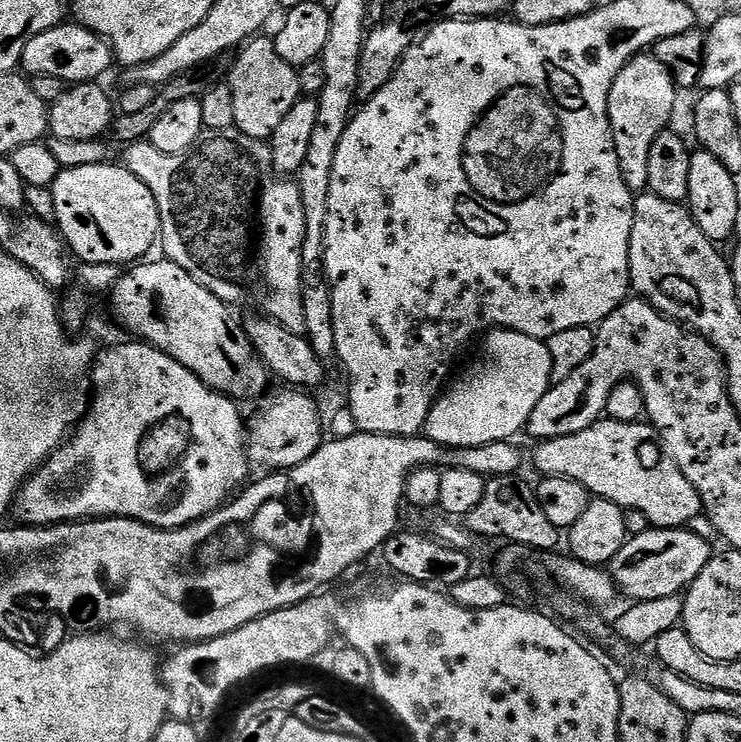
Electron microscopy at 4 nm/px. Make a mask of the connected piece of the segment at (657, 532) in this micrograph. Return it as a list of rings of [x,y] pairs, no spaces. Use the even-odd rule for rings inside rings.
[[[649,527],[648,532],[640,532],[633,535],[624,545],[622,550],[613,558],[610,571],[612,580],[621,593],[629,597],[629,601],[653,600],[654,598],[666,598],[667,596],[679,596],[696,581],[698,574],[712,561],[714,555],[713,545],[706,538],[700,538],[698,534],[687,528],[654,528]]]

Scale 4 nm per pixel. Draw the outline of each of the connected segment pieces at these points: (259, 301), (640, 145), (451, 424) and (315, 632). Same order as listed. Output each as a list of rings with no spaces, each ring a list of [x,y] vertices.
[[[229,130],[226,132],[205,131],[198,142],[189,152],[183,152],[177,156],[162,154],[154,145],[147,142],[127,145],[123,163],[137,176],[143,184],[154,194],[154,202],[158,202],[158,214],[160,215],[159,247],[164,247],[163,255],[173,260],[190,278],[197,280],[210,294],[214,294],[219,300],[223,300],[229,306],[236,304],[249,304],[252,310],[259,315],[266,316],[270,320],[278,321],[286,330],[303,333],[304,314],[302,310],[302,246],[306,242],[306,210],[302,210],[302,194],[300,185],[295,179],[276,171],[272,161],[272,149],[265,141],[258,138],[250,138],[246,134]]]
[[[641,54],[632,57],[632,61],[614,78],[614,86],[610,86],[608,95],[608,117],[610,130],[614,134],[614,150],[618,150],[618,166],[622,170],[622,178],[633,194],[640,194],[648,187],[650,178],[650,146],[654,146],[654,138],[658,138],[669,127],[672,115],[676,112],[676,81],[656,60],[655,55]]]
[[[495,327],[483,337],[482,343],[484,372],[468,372],[453,388],[452,385],[445,387],[424,423],[423,435],[442,448],[473,448],[495,440],[511,441],[516,438],[512,436],[527,429],[530,414],[534,414],[534,406],[542,402],[542,394],[546,394],[554,383],[552,359],[545,341],[530,338],[530,334],[522,334],[509,328]]]
[[[321,598],[304,600],[289,608],[279,608],[265,616],[246,622],[238,630],[213,640],[181,647],[162,664],[164,689],[168,691],[171,719],[197,722],[212,716],[220,708],[224,695],[235,684],[283,664],[304,664],[333,643],[334,611]]]

